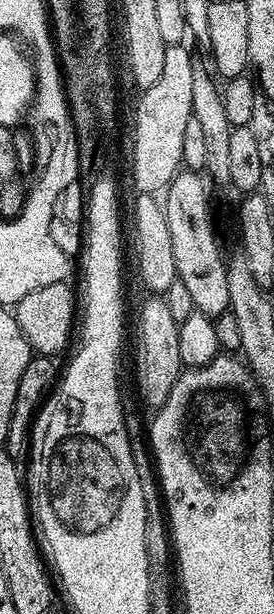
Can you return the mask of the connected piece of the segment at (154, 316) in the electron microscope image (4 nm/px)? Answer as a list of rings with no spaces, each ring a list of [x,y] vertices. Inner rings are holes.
[[[151,295],[139,309],[139,322],[135,325],[135,381],[152,410],[159,409],[169,399],[173,383],[177,383],[185,366],[181,359],[179,323],[169,312],[169,303],[162,296]]]

